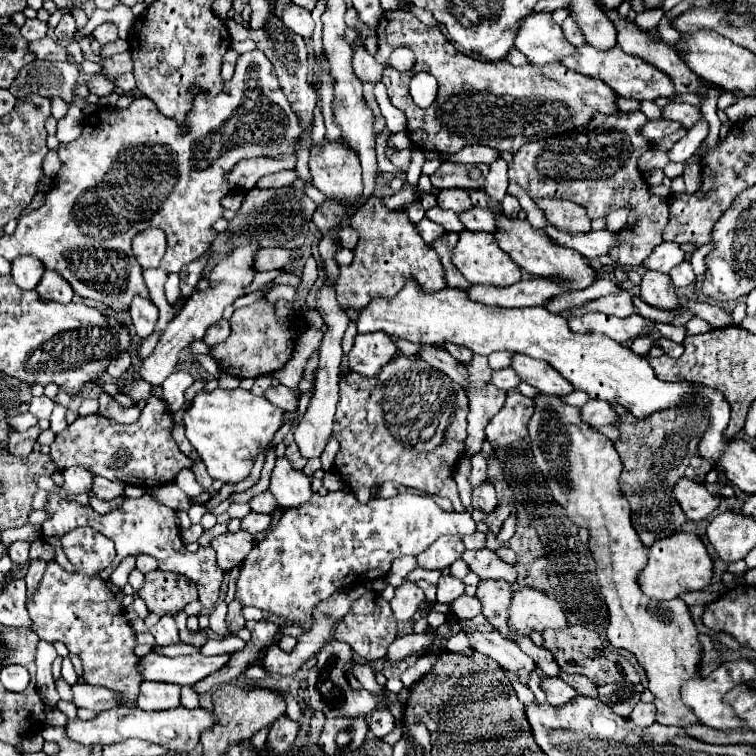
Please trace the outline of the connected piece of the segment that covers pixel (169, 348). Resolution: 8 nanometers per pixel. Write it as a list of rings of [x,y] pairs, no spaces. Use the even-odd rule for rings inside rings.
[[[248,244],[240,250],[234,250],[232,254],[228,254],[224,260],[220,260],[220,264],[216,264],[216,268],[210,274],[210,280],[214,282],[210,290],[196,290],[190,300],[186,302],[186,306],[176,314],[176,318],[168,324],[168,328],[164,330],[160,342],[156,344],[154,352],[140,364],[140,378],[146,380],[148,384],[162,384],[174,370],[178,364],[178,356],[180,350],[186,348],[188,344],[202,340],[202,336],[206,334],[208,326],[216,324],[218,320],[222,320],[222,312],[228,304],[232,304],[238,296],[244,294],[244,288],[252,282],[254,278],[254,270],[252,270],[252,254],[258,250],[256,244]]]

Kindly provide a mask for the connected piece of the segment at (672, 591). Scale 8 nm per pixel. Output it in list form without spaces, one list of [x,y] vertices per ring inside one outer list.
[[[676,532],[650,546],[648,564],[638,574],[640,590],[656,600],[672,600],[692,590],[702,590],[712,584],[712,560],[706,546],[696,534]]]

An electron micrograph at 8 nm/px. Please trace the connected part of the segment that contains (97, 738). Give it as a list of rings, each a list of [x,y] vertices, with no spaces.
[[[178,706],[178,708],[172,708],[172,710],[164,710],[164,712],[144,712],[140,708],[132,708],[132,710],[112,708],[112,710],[96,714],[96,718],[92,718],[88,722],[84,722],[80,718],[68,720],[66,732],[72,740],[76,740],[80,744],[106,746],[106,744],[124,742],[128,738],[140,738],[140,740],[148,740],[152,744],[158,744],[158,746],[162,746],[170,752],[188,754],[200,742],[200,734],[204,732],[204,728],[210,728],[212,724],[214,724],[212,712],[206,712],[204,708],[188,710],[184,706]]]

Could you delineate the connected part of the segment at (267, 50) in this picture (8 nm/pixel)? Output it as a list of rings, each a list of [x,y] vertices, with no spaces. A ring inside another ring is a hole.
[[[270,18],[270,24],[264,28],[264,30],[250,30],[250,28],[242,28],[238,26],[234,20],[228,20],[226,22],[228,30],[230,30],[230,36],[232,40],[236,42],[242,42],[246,38],[252,38],[258,46],[258,50],[262,50],[266,54],[266,58],[274,64],[276,68],[276,76],[278,76],[278,82],[280,82],[280,88],[282,92],[286,94],[292,110],[296,112],[298,120],[300,120],[300,126],[302,128],[312,128],[314,126],[314,108],[316,108],[316,94],[314,94],[314,88],[310,86],[308,82],[308,52],[306,52],[306,42],[302,36],[298,34],[292,34],[292,30],[288,30],[280,18]],[[230,22],[234,24],[234,30],[230,30]]]

